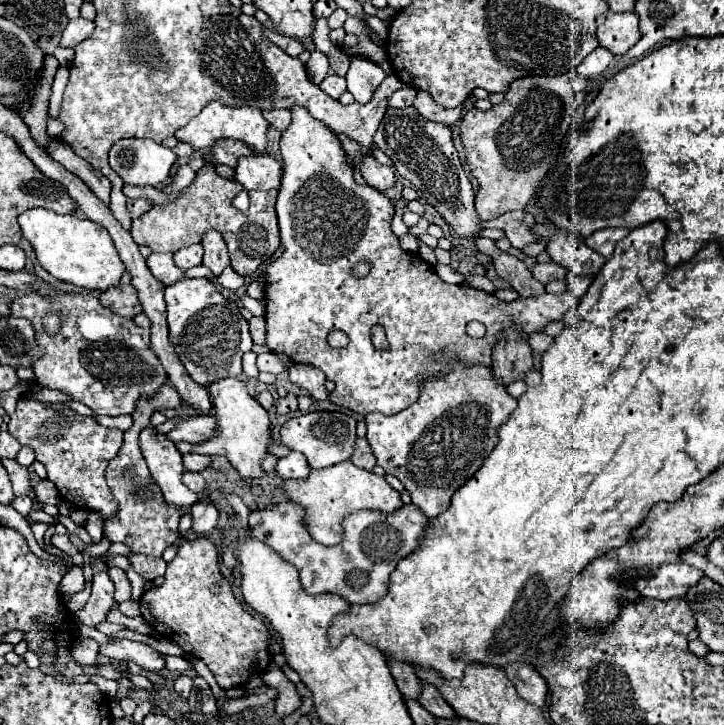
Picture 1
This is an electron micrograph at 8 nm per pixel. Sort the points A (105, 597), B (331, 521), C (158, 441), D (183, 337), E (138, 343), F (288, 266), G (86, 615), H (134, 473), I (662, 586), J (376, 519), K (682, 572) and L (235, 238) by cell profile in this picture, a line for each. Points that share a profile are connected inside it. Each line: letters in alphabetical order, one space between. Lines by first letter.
A G
B
C
D
E
F
H
I K
J
L

